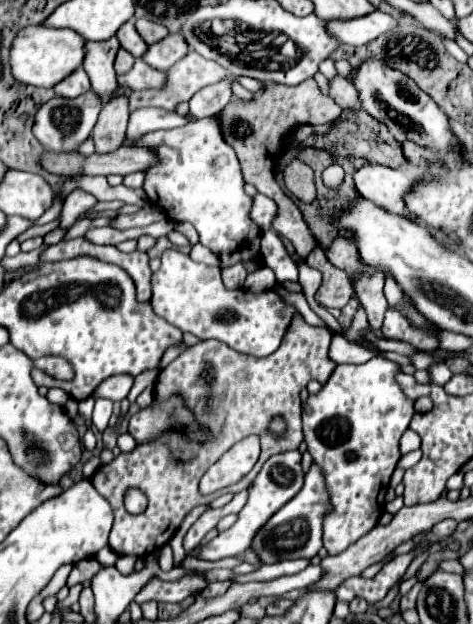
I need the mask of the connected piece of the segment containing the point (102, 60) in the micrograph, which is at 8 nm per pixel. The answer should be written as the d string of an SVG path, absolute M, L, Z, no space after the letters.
M117 37L107 41L87 41L87 55L85 55L83 69L91 79L93 91L101 99L111 99L111 95L115 95L115 91L119 89L117 75L113 69L119 47L121 45Z

